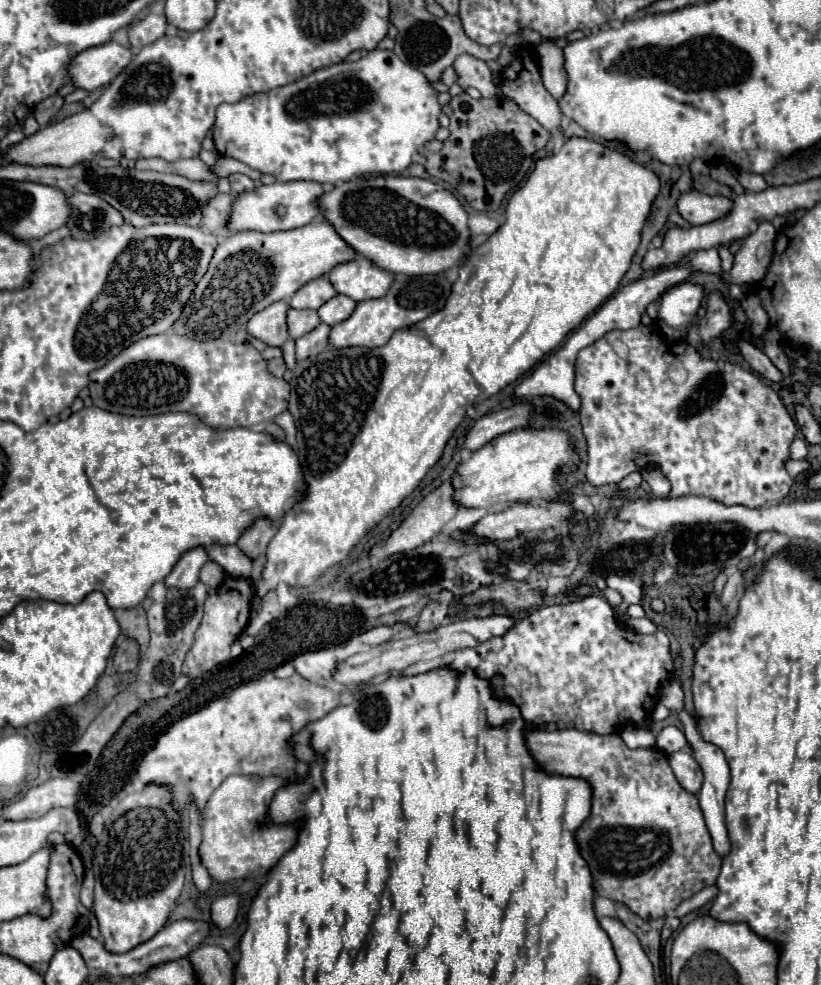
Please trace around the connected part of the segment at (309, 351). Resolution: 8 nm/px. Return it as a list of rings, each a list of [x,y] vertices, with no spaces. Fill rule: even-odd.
[[[318,324],[312,332],[300,336],[300,340],[296,340],[296,360],[304,360],[308,356],[316,356],[316,352],[324,352],[324,348],[328,348],[328,332],[328,324]]]

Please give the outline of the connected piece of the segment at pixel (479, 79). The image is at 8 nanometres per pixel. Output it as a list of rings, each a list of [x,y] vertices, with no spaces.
[[[470,54],[458,56],[456,64],[452,64],[456,74],[458,74],[458,86],[462,86],[464,90],[474,86],[482,92],[484,98],[494,96],[494,84],[492,84],[492,72],[488,68],[488,64],[484,60],[478,60]]]

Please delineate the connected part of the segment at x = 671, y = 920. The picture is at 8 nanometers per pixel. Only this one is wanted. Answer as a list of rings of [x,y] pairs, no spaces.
[[[668,914],[666,916],[666,924],[664,924],[664,930],[662,930],[662,942],[666,942],[674,930],[680,928],[680,918],[676,914]]]

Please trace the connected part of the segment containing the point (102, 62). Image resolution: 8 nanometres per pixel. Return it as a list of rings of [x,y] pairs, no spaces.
[[[106,42],[100,46],[92,46],[80,54],[76,54],[68,62],[70,82],[80,90],[96,90],[106,86],[120,70],[128,66],[132,52],[118,44]]]

